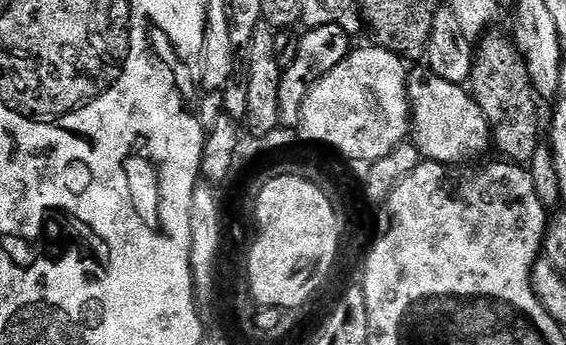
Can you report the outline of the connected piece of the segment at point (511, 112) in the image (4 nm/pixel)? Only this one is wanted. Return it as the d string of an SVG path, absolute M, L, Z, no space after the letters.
M488 32L478 42L477 48L474 50L469 92L481 107L481 111L487 120L487 126L491 128L491 140L494 148L499 148L503 152L500 154L512 163L527 163L530 162L532 155L535 154L535 148L541 144L541 137L539 137L539 109L535 106L537 94L535 88L531 86L525 63L515 49L514 40L510 36L502 37L501 34L495 32Z

